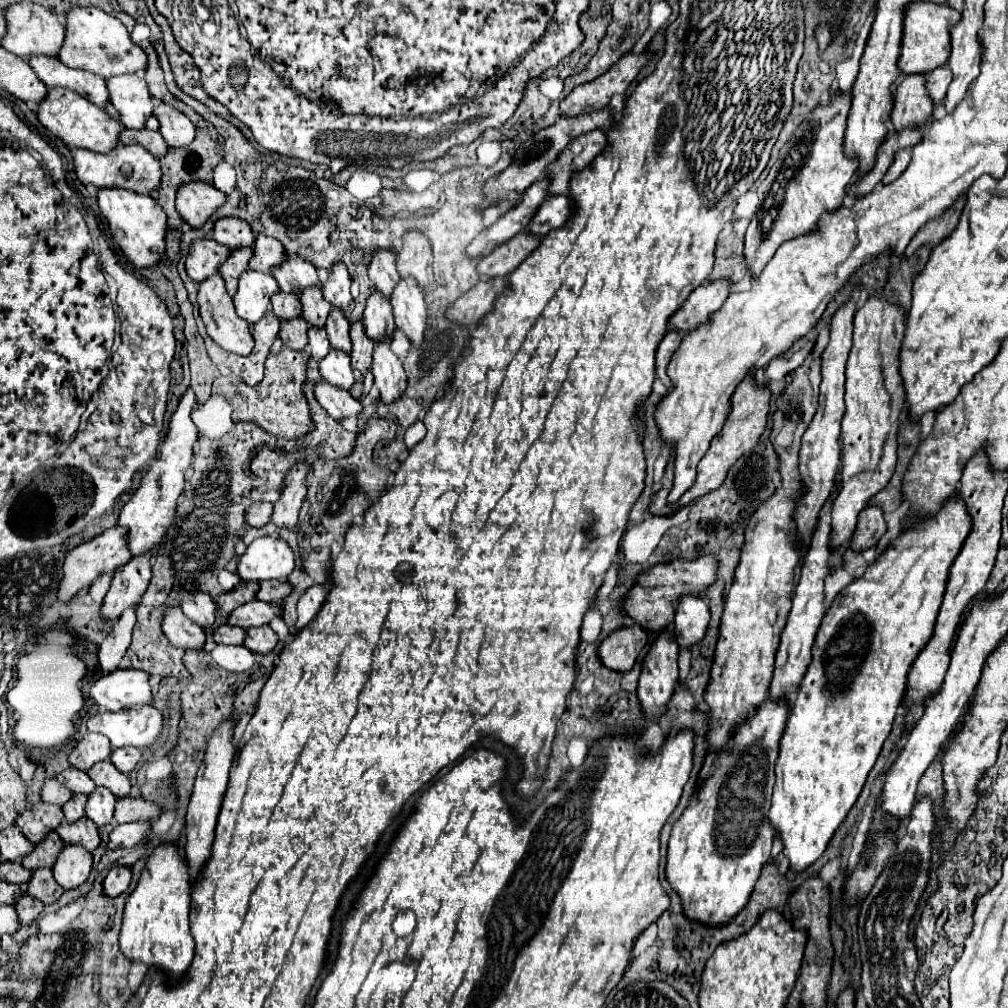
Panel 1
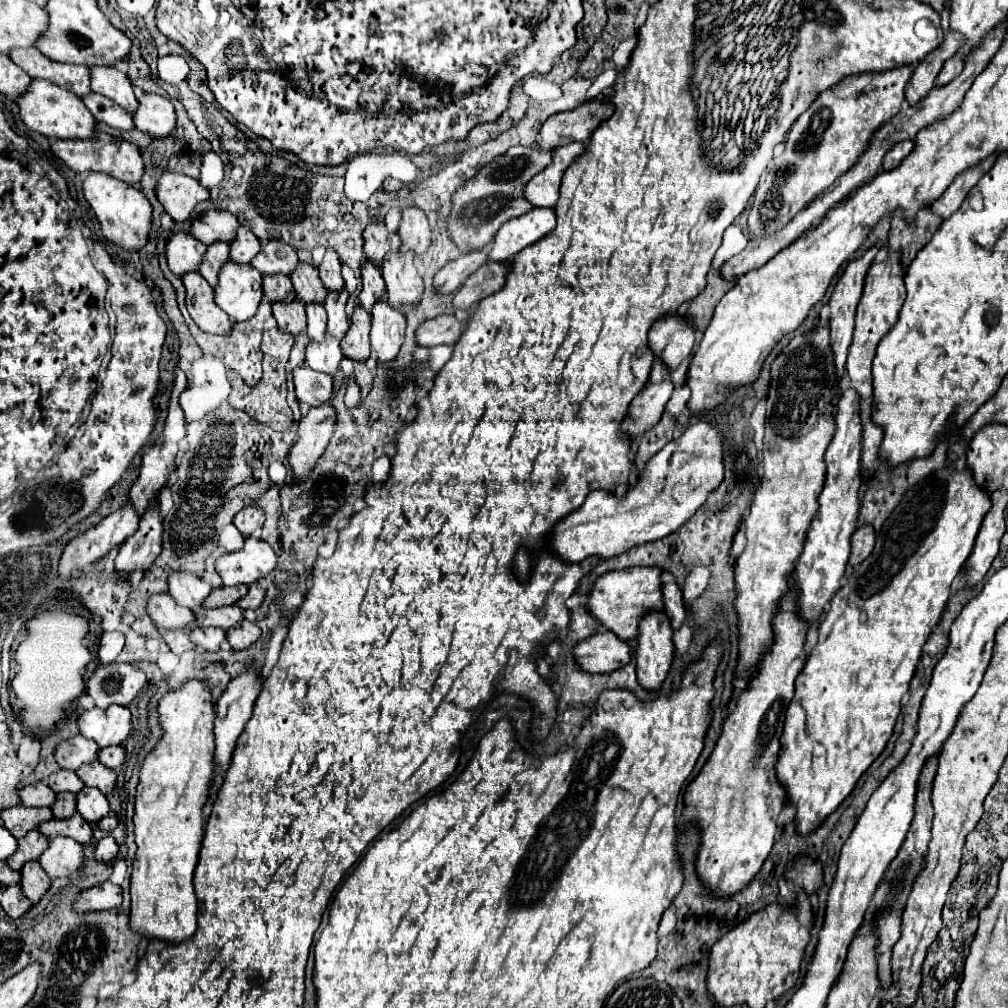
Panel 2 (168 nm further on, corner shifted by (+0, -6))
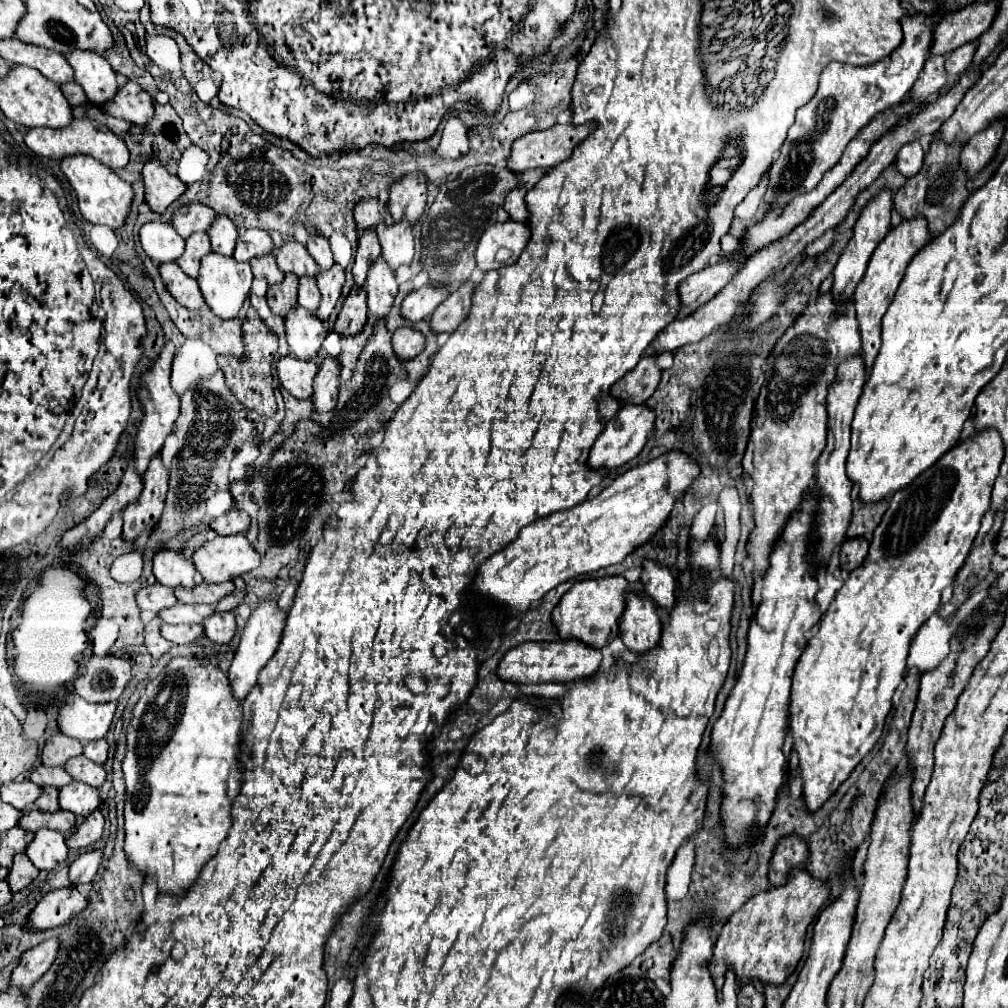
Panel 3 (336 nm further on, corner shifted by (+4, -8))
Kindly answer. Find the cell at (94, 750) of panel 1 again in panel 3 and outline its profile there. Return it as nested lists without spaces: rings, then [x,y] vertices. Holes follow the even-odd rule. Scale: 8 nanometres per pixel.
[[[64,733],[52,735],[42,749],[42,763],[48,767],[64,767],[68,759],[78,757],[84,745]]]

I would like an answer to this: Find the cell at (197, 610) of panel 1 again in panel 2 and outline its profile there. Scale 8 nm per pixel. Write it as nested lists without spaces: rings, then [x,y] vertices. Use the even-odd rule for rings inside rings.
[[[182,569],[170,573],[168,587],[170,587],[170,595],[188,609],[198,609],[202,605],[204,597],[208,597],[208,593],[212,589],[202,577],[194,575],[190,571],[182,571]]]

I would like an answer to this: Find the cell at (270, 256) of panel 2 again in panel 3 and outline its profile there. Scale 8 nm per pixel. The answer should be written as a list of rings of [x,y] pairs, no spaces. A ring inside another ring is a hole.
[[[248,229],[240,233],[240,241],[234,251],[236,261],[252,261],[252,257],[264,257],[276,253],[276,245],[268,231],[262,229]]]

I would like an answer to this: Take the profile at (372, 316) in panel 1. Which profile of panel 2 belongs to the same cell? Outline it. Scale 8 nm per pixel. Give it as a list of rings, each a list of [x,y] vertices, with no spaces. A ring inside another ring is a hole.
[[[366,261],[362,267],[362,291],[360,291],[360,305],[368,311],[372,311],[372,303],[384,295],[384,279],[380,267],[376,267],[372,261]]]

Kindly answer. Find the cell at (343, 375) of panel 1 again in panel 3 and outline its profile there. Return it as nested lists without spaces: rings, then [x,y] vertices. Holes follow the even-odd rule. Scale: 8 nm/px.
[[[300,305],[292,309],[284,319],[286,319],[286,337],[290,353],[300,357],[302,361],[314,359],[328,335],[320,319],[304,311]]]

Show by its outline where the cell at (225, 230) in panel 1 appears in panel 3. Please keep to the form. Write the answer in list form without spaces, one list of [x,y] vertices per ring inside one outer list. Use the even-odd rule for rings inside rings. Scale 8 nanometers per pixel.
[[[192,203],[174,213],[172,227],[184,239],[188,239],[192,233],[208,233],[208,225],[212,225],[212,221],[216,221],[216,217],[218,217],[218,213],[214,209],[200,205],[200,203]]]

